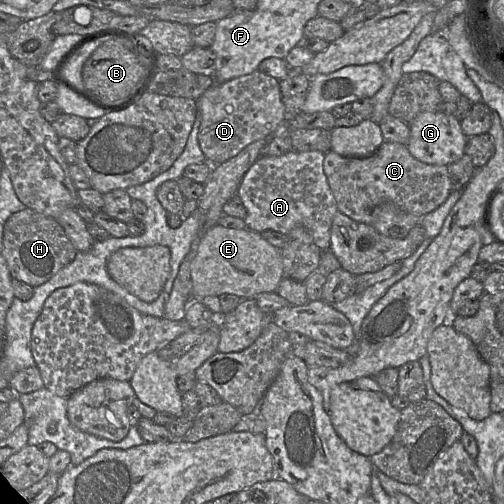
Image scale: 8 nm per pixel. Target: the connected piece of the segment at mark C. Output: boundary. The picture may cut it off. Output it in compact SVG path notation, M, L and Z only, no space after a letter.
M384 141L380 148L368 157L345 157L330 150L325 155L323 168L338 211L353 220L371 225L371 212L382 203L392 203L402 210L400 221L393 224L390 229L390 235L394 238L406 237L412 229L410 225L417 220L417 216L423 217L438 208L452 192L448 166L426 164L416 159L406 145L395 142Z

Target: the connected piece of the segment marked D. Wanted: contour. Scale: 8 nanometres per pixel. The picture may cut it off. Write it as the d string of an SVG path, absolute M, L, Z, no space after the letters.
M259 70L223 83L215 83L196 101L201 115L199 145L207 162L219 165L235 157L249 144L271 139L274 130L285 121L279 80Z

